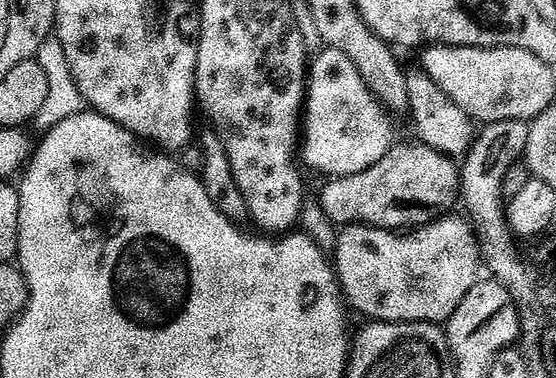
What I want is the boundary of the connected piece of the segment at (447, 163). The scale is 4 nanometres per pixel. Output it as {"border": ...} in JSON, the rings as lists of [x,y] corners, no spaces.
{"border":[[[401,143],[394,144],[393,148],[386,149],[383,159],[379,159],[379,163],[375,163],[375,167],[367,167],[367,171],[363,171],[359,175],[351,175],[350,177],[339,177],[336,179],[326,180],[325,186],[321,189],[321,195],[319,195],[319,202],[323,211],[327,213],[327,218],[331,219],[337,227],[344,227],[346,225],[372,225],[379,229],[389,229],[391,223],[389,223],[389,216],[396,211],[397,205],[422,205],[425,209],[445,209],[441,211],[449,211],[453,204],[459,201],[459,194],[462,192],[461,188],[461,170],[458,162],[450,157],[443,157],[441,153],[434,149],[422,150],[423,159],[415,157],[415,149],[411,145],[401,145]]]}

